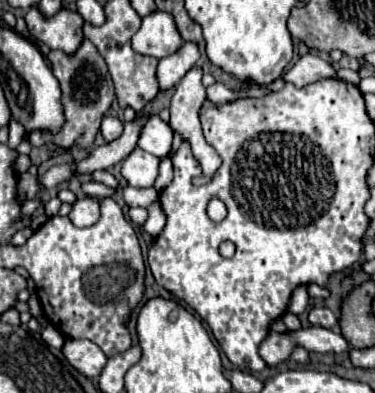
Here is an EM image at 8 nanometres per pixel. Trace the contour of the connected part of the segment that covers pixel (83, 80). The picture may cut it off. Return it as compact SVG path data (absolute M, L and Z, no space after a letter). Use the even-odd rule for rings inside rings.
M83 40L75 54L51 50L47 54L47 60L51 64L53 76L59 80L59 86L61 86L61 104L65 110L65 126L57 134L45 134L45 130L33 130L33 134L29 134L29 142L33 146L55 144L55 146L61 146L67 150L71 150L73 146L87 150L93 146L99 126L115 100L115 90L113 90L113 82L109 78L107 64L89 40Z

